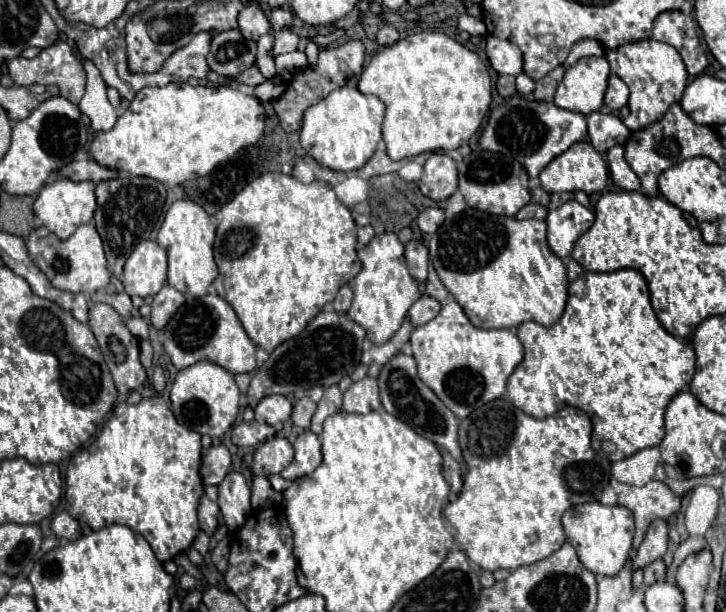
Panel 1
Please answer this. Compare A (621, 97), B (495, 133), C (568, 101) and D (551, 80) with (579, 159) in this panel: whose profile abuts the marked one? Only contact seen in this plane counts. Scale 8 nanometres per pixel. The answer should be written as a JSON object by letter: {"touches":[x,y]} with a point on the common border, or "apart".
{"A":"apart","B":{"touches":[559,154]},"C":"apart","D":"apart"}

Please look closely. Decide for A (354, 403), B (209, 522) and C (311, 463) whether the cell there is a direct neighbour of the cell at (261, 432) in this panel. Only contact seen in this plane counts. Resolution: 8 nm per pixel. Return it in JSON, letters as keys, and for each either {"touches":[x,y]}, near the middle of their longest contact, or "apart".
{"A":"apart","B":"apart","C":"apart"}

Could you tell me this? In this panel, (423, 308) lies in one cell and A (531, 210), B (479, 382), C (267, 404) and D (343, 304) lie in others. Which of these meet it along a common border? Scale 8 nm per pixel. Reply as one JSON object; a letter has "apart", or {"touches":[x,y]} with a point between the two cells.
{"A":"apart","B":{"touches":[432,319]},"C":"apart","D":"apart"}

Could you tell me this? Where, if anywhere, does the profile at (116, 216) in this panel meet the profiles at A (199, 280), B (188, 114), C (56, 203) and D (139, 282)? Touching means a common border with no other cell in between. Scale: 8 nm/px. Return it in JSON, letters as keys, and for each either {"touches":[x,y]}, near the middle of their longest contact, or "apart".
{"A":{"touches":[159,222]},"B":{"touches":[146,176]},"C":{"touches":[96,202]},"D":{"touches":[130,254]}}

